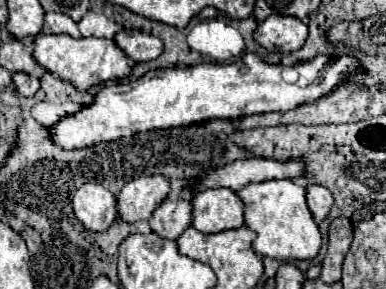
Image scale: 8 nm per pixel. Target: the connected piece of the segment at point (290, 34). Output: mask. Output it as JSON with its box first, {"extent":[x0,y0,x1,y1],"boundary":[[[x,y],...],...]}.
{"extent":[254,16,308,52],"boundary":[[[268,16],[254,32],[258,44],[266,50],[294,52],[306,42],[308,26],[294,16]]]}

